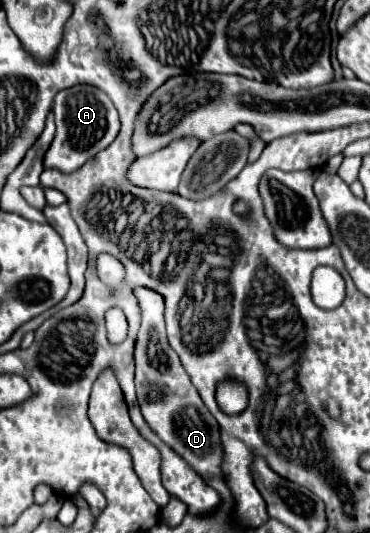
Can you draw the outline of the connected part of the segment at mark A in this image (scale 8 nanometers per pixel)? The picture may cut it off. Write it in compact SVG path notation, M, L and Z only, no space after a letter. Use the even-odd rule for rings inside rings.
M77 85L55 95L53 103L57 133L45 155L45 167L63 173L73 173L85 165L95 153L103 151L119 133L119 115L109 97L91 85Z

